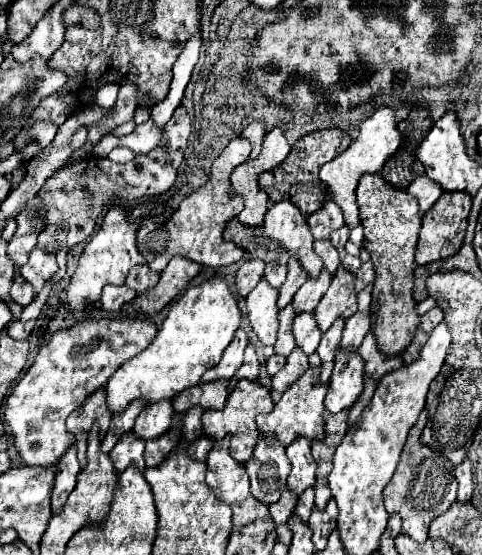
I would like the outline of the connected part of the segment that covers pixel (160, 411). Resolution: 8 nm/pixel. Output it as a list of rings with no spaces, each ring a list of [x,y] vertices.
[[[157,400],[157,404],[147,404],[143,412],[137,416],[133,432],[137,432],[137,436],[145,440],[157,438],[165,434],[165,430],[169,430],[171,416],[173,416],[171,400]]]

